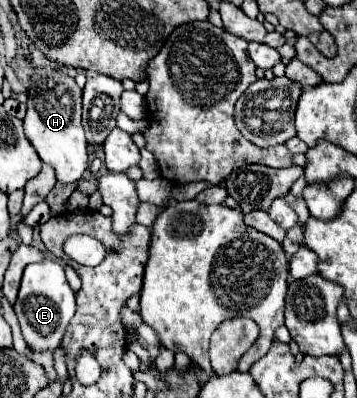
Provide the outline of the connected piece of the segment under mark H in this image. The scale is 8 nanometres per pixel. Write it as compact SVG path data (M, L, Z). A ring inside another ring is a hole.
M48 61L48 65L32 67L24 131L28 141L40 155L40 159L56 169L56 179L60 183L76 183L88 169L88 151L86 151L88 143L84 137L84 129L80 125L82 89L76 85L74 77L68 75L62 67L60 69L52 67L58 65Z

